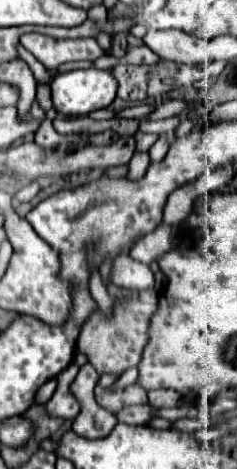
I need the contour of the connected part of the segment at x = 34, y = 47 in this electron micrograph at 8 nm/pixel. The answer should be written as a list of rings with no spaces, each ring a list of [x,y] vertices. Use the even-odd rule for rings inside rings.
[[[27,33],[21,37],[21,45],[47,69],[57,69],[69,61],[95,61],[103,55],[103,49],[95,39],[53,39],[39,33]]]

